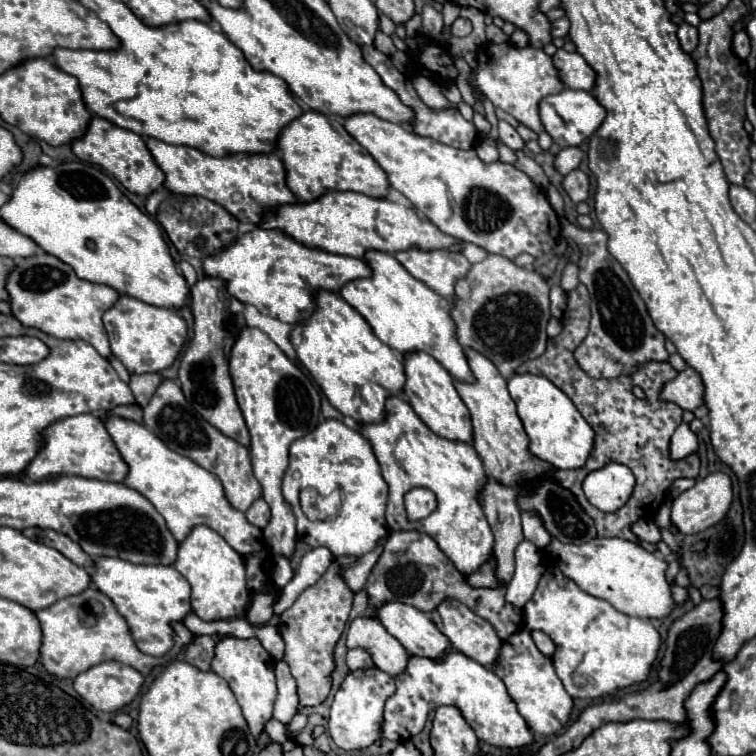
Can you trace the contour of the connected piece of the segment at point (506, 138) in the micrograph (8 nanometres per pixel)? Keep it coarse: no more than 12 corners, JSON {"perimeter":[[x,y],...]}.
{"perimeter":[[499,121],[499,139],[513,151],[523,139],[507,121]]}

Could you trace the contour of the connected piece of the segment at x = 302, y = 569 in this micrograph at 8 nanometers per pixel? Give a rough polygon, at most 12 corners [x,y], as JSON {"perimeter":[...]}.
{"perimeter":[[327,547],[307,551],[295,577],[279,591],[273,613],[281,615],[333,561]]}

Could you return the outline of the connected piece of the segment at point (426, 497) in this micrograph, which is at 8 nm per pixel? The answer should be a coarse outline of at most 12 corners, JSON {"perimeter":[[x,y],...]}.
{"perimeter":[[412,489],[404,497],[407,518],[419,521],[437,507],[429,489]]}

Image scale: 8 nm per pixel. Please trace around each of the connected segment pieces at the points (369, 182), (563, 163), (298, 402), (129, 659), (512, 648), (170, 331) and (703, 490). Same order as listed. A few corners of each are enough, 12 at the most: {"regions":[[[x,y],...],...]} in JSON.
{"regions":[[[303,113],[277,151],[301,203],[377,199],[387,173],[337,117]],[[565,147],[557,153],[555,169],[563,175],[579,167],[581,147]],[[259,329],[229,371],[271,507],[273,555],[295,551],[281,495],[289,445],[319,425],[319,393]],[[99,589],[39,611],[41,663],[75,679],[111,659],[143,675],[195,639],[175,623],[167,655],[141,653]],[[527,629],[503,641],[493,671],[537,735],[573,711]],[[121,299],[103,315],[129,373],[173,365],[187,323],[175,309]],[[711,473],[671,507],[681,535],[719,523],[733,501],[727,473]]]}

